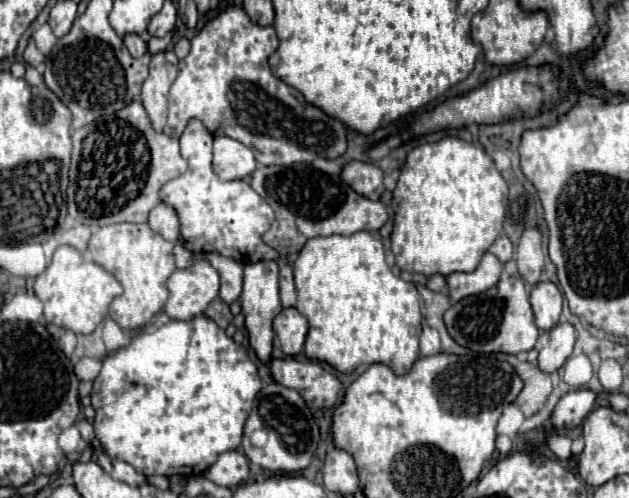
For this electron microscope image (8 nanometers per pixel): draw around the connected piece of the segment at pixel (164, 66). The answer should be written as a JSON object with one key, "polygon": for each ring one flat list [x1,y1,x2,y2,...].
{"polygon":[[161,51,151,55,149,77,141,89,141,101,155,131,163,131,167,123,167,99,169,89,177,77,177,57,173,51]]}

